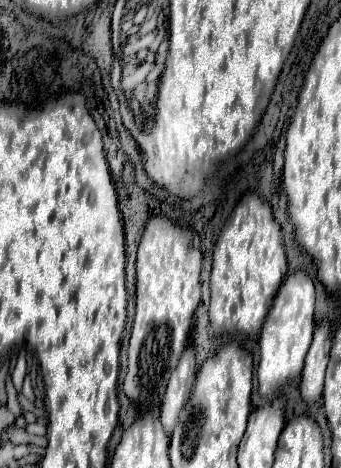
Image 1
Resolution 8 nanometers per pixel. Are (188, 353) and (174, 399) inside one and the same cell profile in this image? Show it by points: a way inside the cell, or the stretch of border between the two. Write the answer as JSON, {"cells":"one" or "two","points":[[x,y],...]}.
{"cells":"one","points":[[175,399]]}

